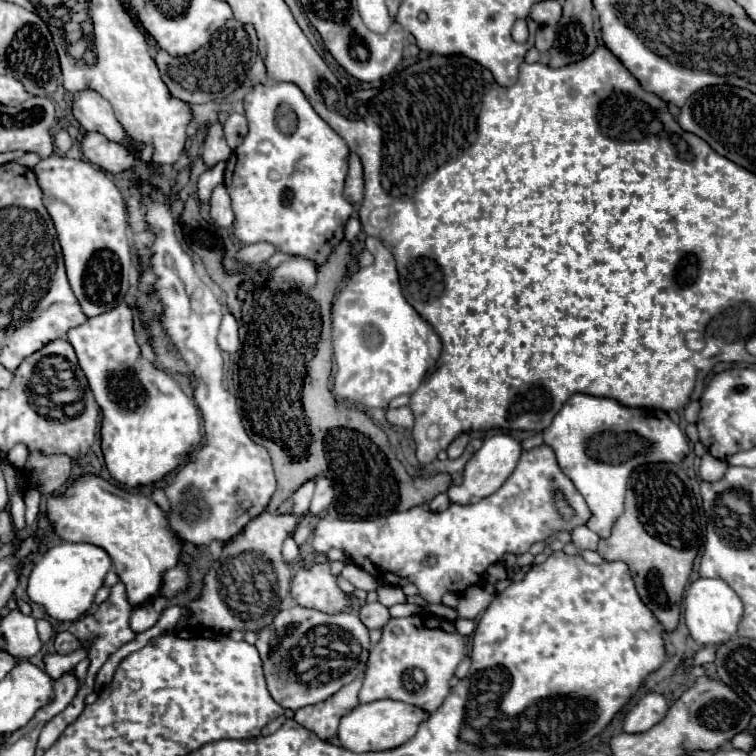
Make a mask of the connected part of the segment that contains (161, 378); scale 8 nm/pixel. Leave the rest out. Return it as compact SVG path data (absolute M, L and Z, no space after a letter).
M127 304L71 328L67 342L71 342L103 410L101 448L113 480L127 488L155 484L199 448L203 440L199 410L181 390L179 382L153 362L141 358L133 336L133 310Z

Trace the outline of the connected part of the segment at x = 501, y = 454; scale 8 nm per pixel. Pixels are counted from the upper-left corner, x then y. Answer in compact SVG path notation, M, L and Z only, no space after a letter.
M497 434L497 436L491 436L483 442L483 446L471 456L471 460L467 462L465 466L465 476L463 476L463 482L459 485L452 485L447 490L447 496L453 504L461 504L461 506L469 506L469 504L475 504L491 494L495 494L495 490L499 490L499 486L503 486L503 482L511 476L511 472L515 470L517 462L519 462L519 456L521 456L521 444L507 436L507 434Z

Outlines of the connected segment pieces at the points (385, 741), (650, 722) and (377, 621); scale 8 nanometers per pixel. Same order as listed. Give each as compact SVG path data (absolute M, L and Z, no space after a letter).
M377 700L369 704L359 704L341 718L339 724L339 742L343 748L351 752L379 752L379 750L393 750L403 746L403 742L409 742L419 724L429 718L429 712L417 706L411 706L407 702L397 700Z
M649 692L641 702L637 702L637 706L625 716L623 722L623 730L625 732L645 732L651 726L659 724L665 714L669 710L669 698L665 694L657 694L657 692Z
M381 602L363 604L363 606L359 608L359 620L361 620L369 630L383 628L389 618L391 618L391 616L389 616L389 612L387 612L387 606L383 606Z

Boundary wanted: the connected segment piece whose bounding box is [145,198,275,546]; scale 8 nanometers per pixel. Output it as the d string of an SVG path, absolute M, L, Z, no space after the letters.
M145 198L145 204L147 222L157 236L151 268L157 276L155 286L165 308L161 326L191 368L195 400L205 418L205 446L201 446L195 460L183 466L165 488L173 506L171 530L197 546L207 546L213 538L227 542L239 534L251 518L265 510L275 492L275 474L267 450L247 434L237 402L223 386L223 356L215 342L223 306L213 290L197 276L191 256L177 242L175 222L165 202Z

